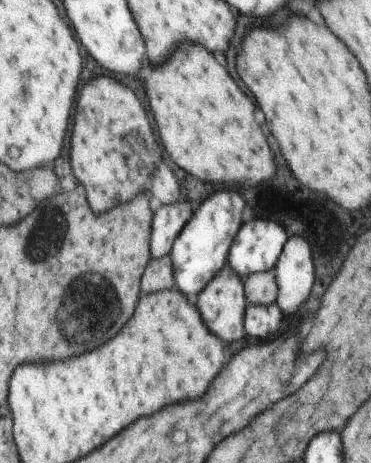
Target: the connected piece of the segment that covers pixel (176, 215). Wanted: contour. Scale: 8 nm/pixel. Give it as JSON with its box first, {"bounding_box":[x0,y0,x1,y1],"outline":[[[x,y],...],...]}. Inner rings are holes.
{"bounding_box":[151,199,193,258],"outline":[[[180,199],[173,204],[159,205],[159,210],[155,212],[154,225],[151,226],[151,258],[169,254],[178,234],[191,216],[193,209],[187,200]]]}

